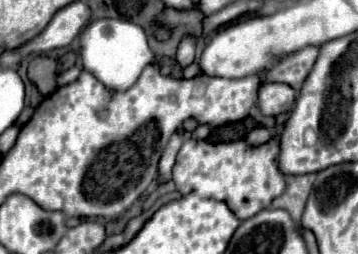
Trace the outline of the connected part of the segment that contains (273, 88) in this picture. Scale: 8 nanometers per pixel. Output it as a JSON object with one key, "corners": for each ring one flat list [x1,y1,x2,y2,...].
{"corners":[[271,82,271,84,261,86,257,104,265,116,279,116,283,112,293,110,295,98,297,98,297,90,293,90,291,86]]}

